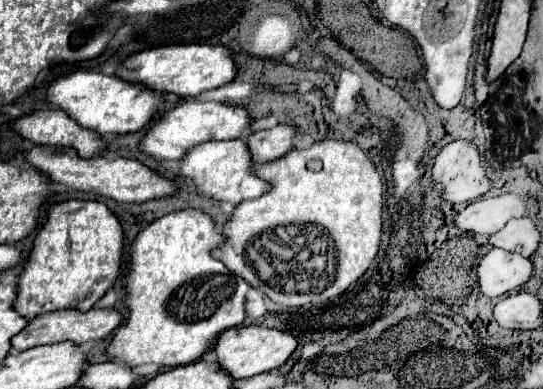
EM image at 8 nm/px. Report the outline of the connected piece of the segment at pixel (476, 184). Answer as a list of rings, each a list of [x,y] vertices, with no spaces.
[[[454,140],[442,148],[442,152],[436,156],[432,178],[436,184],[442,186],[442,194],[450,202],[472,202],[492,188],[492,180],[480,166],[480,152],[468,140]]]

